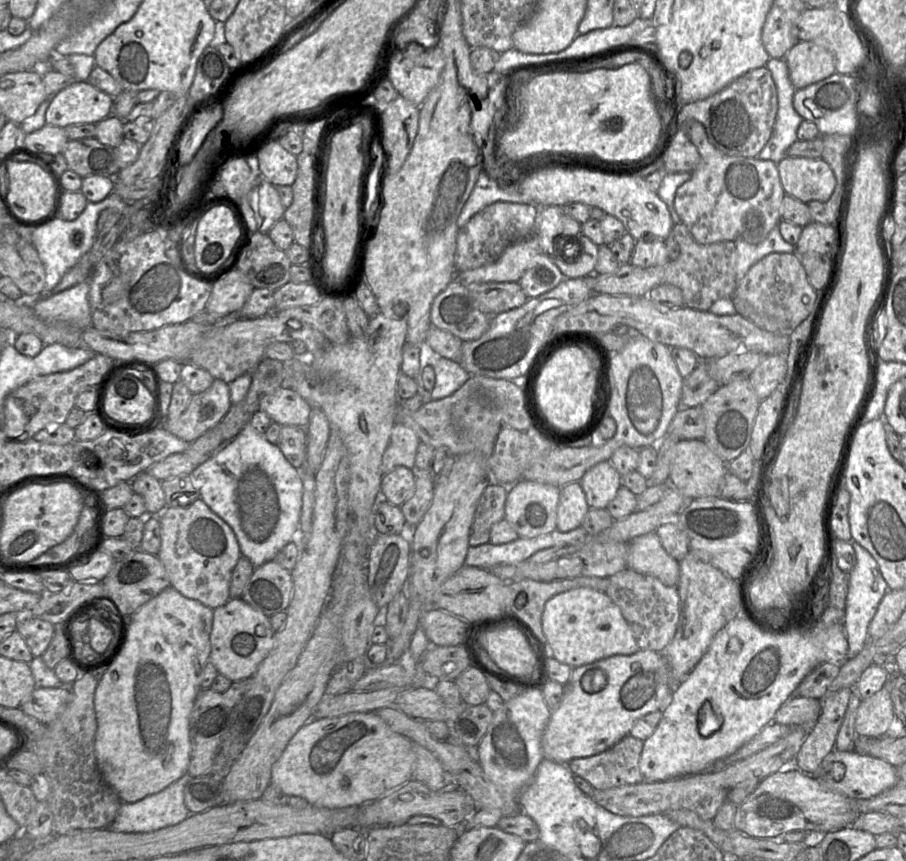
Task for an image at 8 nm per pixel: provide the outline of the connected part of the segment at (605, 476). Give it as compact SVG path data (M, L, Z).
M610 461L589 469L580 480L589 508L606 508L621 487L621 477Z

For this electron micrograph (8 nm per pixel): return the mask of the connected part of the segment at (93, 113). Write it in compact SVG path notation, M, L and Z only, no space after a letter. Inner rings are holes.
M88 81L75 82L56 93L46 111L48 125L97 124L113 113L113 97Z

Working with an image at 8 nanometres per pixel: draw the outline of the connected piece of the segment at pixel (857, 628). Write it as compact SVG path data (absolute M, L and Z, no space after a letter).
M850 540L856 553L856 564L849 574L848 593L846 597L846 610L844 617L844 626L848 641L847 659L856 657L868 639L868 627L874 617L878 605L889 590L883 575L880 572L878 563L873 556L863 548L856 540Z

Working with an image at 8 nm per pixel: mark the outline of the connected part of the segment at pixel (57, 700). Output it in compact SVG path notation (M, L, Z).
M70 686L37 687L21 703L20 709L43 724L55 720L69 702Z

